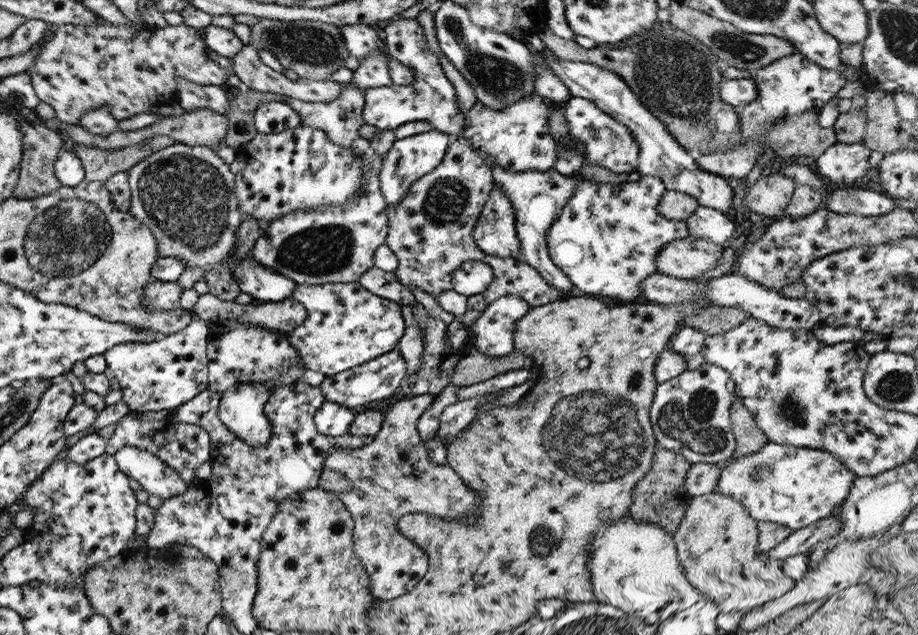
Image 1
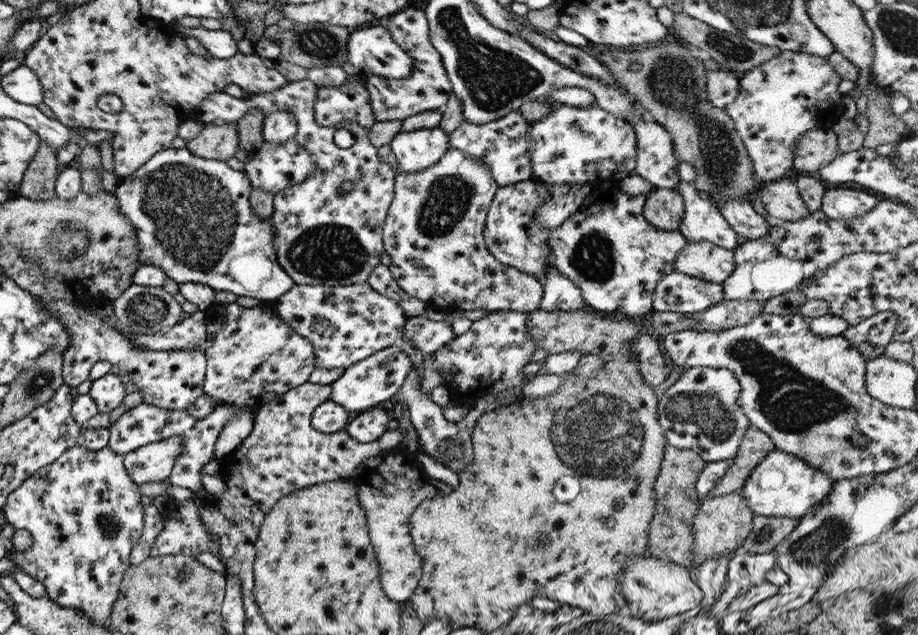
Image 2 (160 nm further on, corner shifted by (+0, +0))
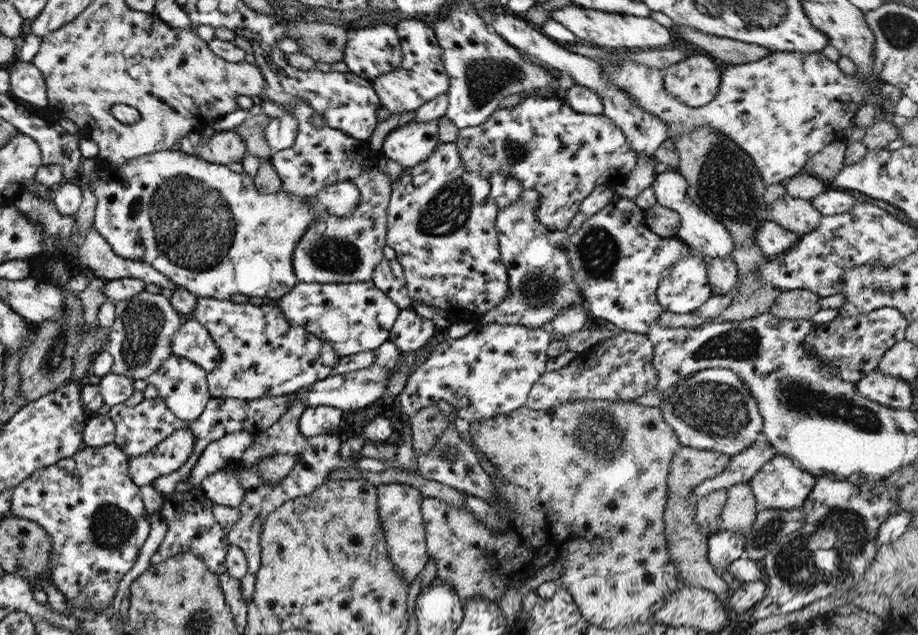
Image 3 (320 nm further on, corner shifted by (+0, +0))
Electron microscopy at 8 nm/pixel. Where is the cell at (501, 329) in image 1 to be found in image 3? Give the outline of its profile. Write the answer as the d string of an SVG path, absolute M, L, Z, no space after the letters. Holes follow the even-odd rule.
M476 319L472 329L460 339L444 336L431 350L422 364L408 376L398 393L402 417L411 417L425 406L433 406L439 400L456 408L457 417L466 420L489 418L505 414L524 406L531 385L545 373L545 356L551 336L546 328L529 328L523 324L482 324Z

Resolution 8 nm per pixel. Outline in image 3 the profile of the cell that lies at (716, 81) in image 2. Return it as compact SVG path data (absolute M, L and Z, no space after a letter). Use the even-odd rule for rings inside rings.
M698 53L664 69L661 83L676 100L690 107L703 106L716 97L720 68L719 62Z

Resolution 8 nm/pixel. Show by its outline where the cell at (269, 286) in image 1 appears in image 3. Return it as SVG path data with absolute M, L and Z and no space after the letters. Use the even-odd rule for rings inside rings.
M163 150L159 152L152 152L149 154L144 154L143 156L138 156L135 158L132 158L131 160L128 160L128 163L117 165L115 168L105 169L105 166L101 159L99 159L99 156L97 158L93 157L92 160L94 160L94 171L92 174L94 174L89 182L84 181L87 183L88 187L91 189L91 192L94 192L96 203L94 206L94 218L93 218L93 229L101 236L101 239L103 241L107 242L109 244L109 247L111 248L111 251L120 258L128 259L131 261L138 261L143 262L144 264L147 264L149 267L153 268L153 270L156 270L157 272L160 272L162 276L167 277L174 285L175 287L179 287L179 289L185 290L186 292L189 292L190 294L195 294L195 297L197 298L209 298L209 299L228 299L231 297L231 295L240 294L244 295L245 297L260 297L260 298L267 298L267 300L270 300L271 302L274 302L275 300L278 300L280 297L283 297L285 294L289 293L295 285L298 284L293 269L291 267L291 255L293 255L293 249L295 249L295 245L297 245L297 241L299 241L299 237L303 236L305 233L305 229L309 229L309 225L312 224L313 221L318 220L317 217L320 217L324 214L324 212L333 217L337 217L337 219L341 219L341 217L349 217L351 213L355 210L355 207L358 205L358 188L348 180L340 180L340 181L333 181L330 185L322 186L308 201L304 201L301 197L298 197L297 195L290 195L289 193L286 193L283 189L277 190L277 192L274 192L273 194L261 194L260 192L257 192L257 189L255 188L254 182L251 180L251 178L246 175L244 172L241 173L235 173L231 170L227 169L226 165L223 164L215 164L213 162L205 161L198 156L191 155L187 156L184 152L181 151L174 151L174 150Z

